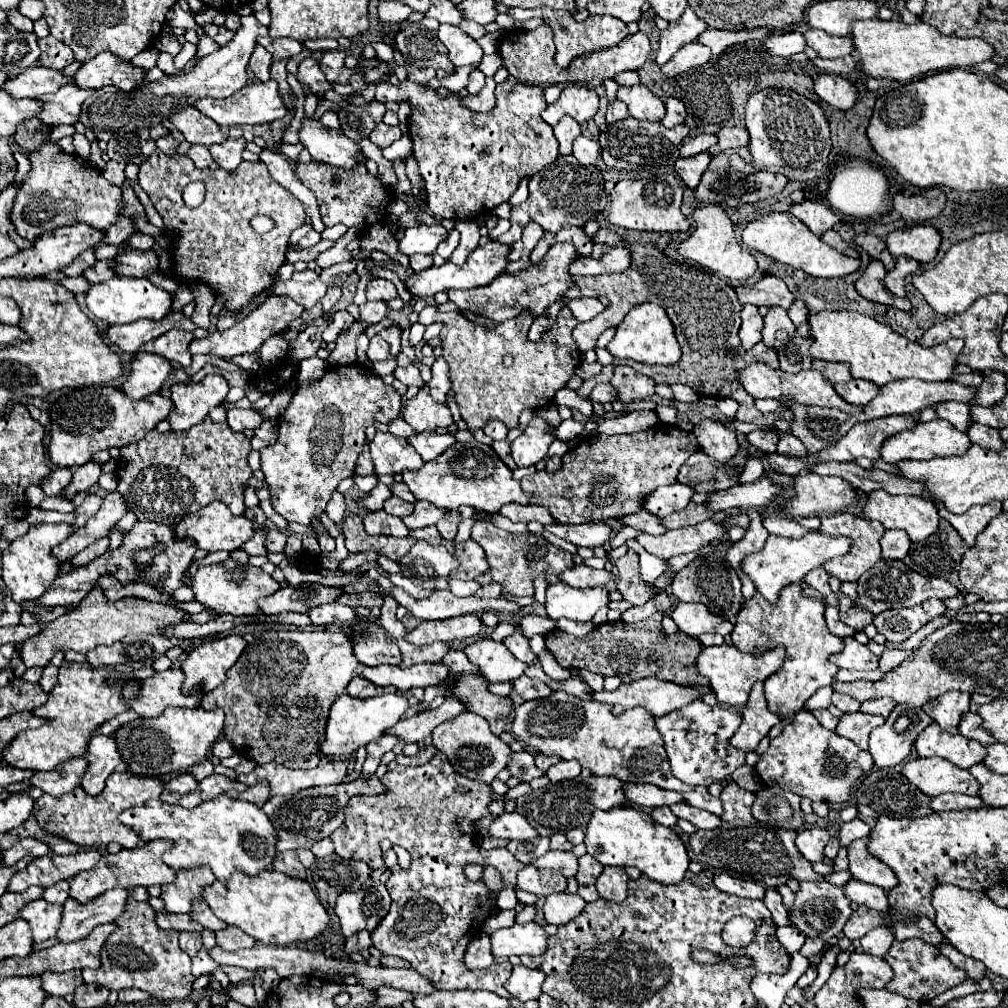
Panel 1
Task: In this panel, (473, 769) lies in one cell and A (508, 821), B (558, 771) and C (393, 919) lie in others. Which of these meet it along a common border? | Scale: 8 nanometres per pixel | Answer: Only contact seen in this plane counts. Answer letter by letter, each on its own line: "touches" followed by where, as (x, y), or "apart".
A: apart
B: apart
C: touches (458, 772)

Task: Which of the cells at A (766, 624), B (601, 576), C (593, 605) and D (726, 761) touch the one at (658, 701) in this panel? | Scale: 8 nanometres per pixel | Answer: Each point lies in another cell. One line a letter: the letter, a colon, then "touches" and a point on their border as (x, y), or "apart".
A: apart
B: apart
C: apart
D: touches (676, 708)

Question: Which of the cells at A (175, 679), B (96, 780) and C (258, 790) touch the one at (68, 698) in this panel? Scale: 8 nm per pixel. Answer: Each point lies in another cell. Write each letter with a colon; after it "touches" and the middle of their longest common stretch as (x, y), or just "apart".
A: touches (134, 695)
B: touches (86, 743)
C: apart

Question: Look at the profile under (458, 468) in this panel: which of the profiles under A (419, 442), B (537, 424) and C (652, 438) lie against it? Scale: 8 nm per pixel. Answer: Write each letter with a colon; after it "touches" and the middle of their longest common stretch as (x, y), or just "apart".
A: touches (440, 453)
B: touches (525, 466)
C: touches (523, 488)

